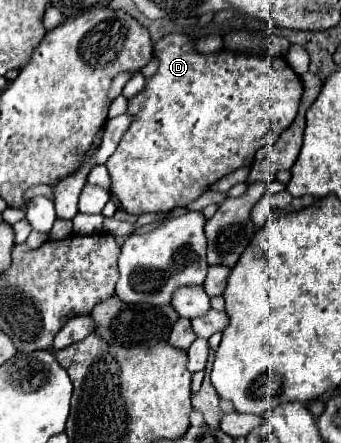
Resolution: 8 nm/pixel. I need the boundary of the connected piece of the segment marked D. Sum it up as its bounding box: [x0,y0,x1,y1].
[106,34,302,214]

